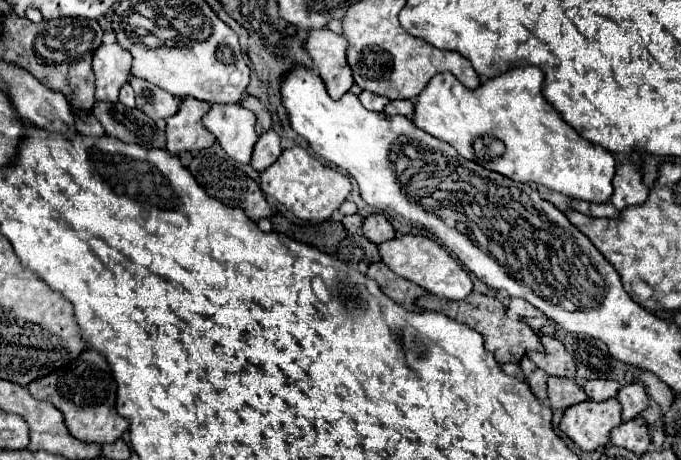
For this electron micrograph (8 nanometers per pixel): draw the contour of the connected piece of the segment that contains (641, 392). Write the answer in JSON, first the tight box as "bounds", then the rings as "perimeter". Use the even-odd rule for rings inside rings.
{"bounds":[617,384,649,420],"perimeter":[[[629,384],[629,386],[623,386],[617,394],[617,400],[619,404],[623,406],[623,420],[631,420],[635,416],[639,416],[647,404],[649,404],[649,398],[647,398],[647,392],[641,384]]]}

